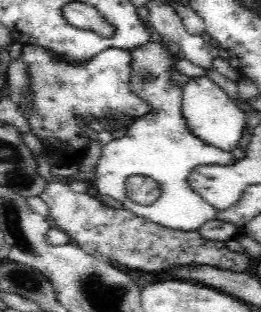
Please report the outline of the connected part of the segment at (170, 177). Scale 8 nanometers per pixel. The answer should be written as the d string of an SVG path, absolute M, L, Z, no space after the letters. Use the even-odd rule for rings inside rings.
M153 42L131 50L134 75L131 77L130 87L136 95L151 103L151 112L140 118L132 118L125 126L126 133L123 137L101 145L101 156L96 172L91 176L91 183L95 186L93 192L122 203L124 209L141 218L173 230L199 231L205 222L220 218L220 211L216 211L192 191L188 185L188 176L203 165L220 166L222 163L238 160L230 152L208 145L188 129L181 111L182 91L173 85L169 77L169 71L176 66L172 52L176 53L173 48ZM130 176L148 176L158 182L160 197L146 207L132 202L126 195L126 180Z

